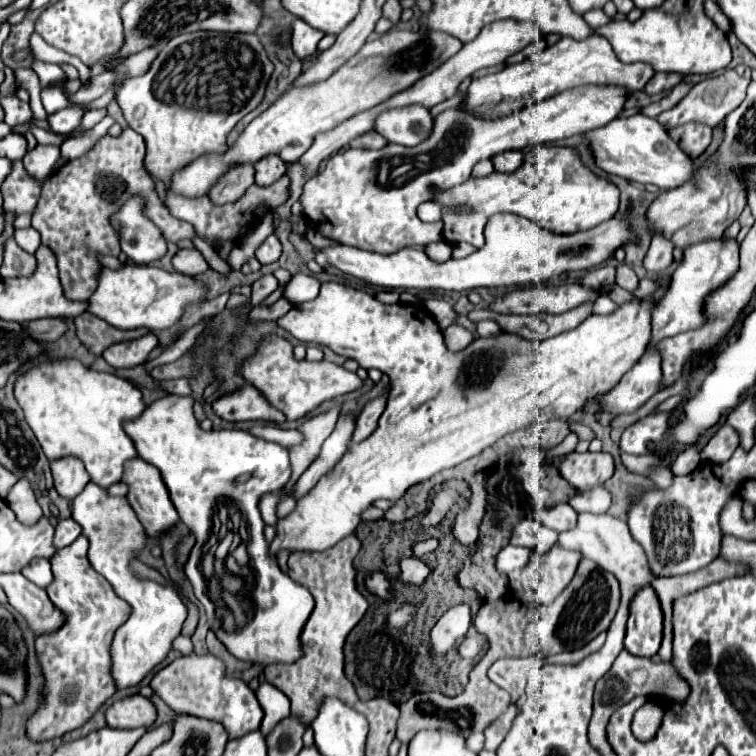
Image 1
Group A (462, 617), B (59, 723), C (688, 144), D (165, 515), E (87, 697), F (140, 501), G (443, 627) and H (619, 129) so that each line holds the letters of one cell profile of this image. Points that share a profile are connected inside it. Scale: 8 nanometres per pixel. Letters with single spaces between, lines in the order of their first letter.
A G
B E
C
D F
H

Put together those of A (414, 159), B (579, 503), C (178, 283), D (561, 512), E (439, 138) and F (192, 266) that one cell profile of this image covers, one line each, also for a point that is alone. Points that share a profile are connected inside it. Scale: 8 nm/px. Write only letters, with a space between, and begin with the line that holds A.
A E
B
C
D
F

